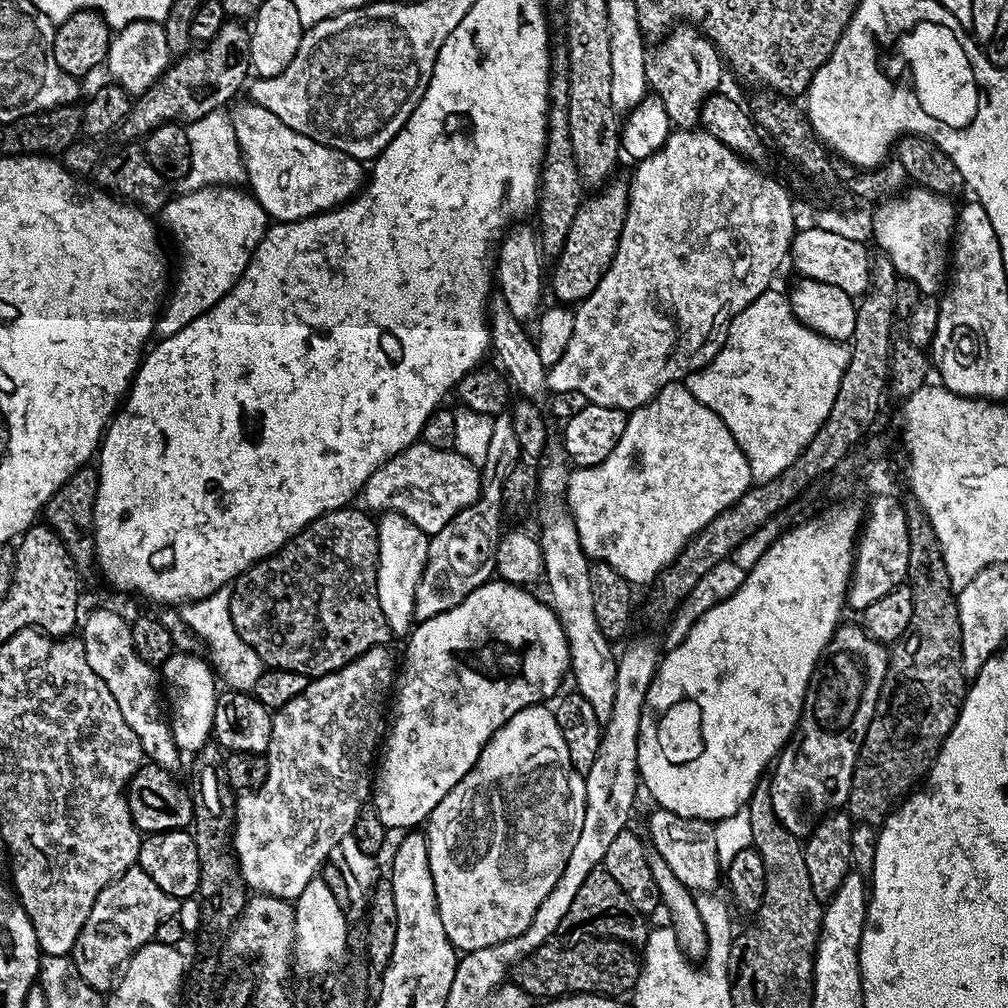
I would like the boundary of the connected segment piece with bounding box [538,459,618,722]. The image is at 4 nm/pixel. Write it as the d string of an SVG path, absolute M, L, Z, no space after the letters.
M545 459L543 461L545 464L539 465L538 468L540 474L539 495L542 497L542 503L539 505L539 508L541 508L538 539L540 541L540 553L544 559L543 575L546 580L548 576L548 592L552 595L550 607L560 620L562 630L568 639L568 664L571 679L576 679L575 691L582 698L586 698L586 702L590 702L590 706L594 706L594 714L600 721L606 722L610 718L614 706L618 652L617 649L612 649L615 648L613 641L608 640L606 634L602 634L602 630L598 627L598 617L594 614L594 593L590 587L590 557L582 550L578 530L574 526L574 518L572 513L568 511L567 503L562 502L568 491L569 465L563 459L560 459L561 461L547 460Z

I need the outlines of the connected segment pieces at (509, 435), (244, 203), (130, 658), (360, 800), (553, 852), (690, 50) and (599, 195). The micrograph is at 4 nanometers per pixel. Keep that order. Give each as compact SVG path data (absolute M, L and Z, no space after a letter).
M511 411L499 412L492 422L490 447L482 465L481 497L468 508L462 509L438 534L428 542L428 561L416 592L416 606L421 613L445 612L450 607L448 596L440 588L448 588L452 598L473 592L487 580L493 579L496 570L496 545L502 535L500 516L504 506L506 474L522 462L518 434L514 434Z
M230 184L204 185L185 191L180 194L182 196L171 197L161 209L160 216L164 218L169 232L176 240L181 256L178 276L176 278L175 275L164 307L156 319L157 337L173 336L194 319L210 311L244 276L254 250L260 245L270 226L270 218L251 193L236 188L239 187Z
M97 606L88 617L82 620L82 639L86 662L90 662L90 670L106 682L110 694L114 694L114 702L118 702L118 710L122 710L122 718L134 730L138 742L142 746L145 757L161 768L175 769L175 764L182 758L172 737L172 730L167 719L160 717L160 692L162 696L162 680L153 665L142 662L138 658L138 650L134 650L132 625L127 619L111 613L103 606Z
M388 646L371 648L346 666L309 679L306 690L298 698L290 698L286 706L272 712L272 733L266 753L268 773L259 788L235 797L236 828L234 824L230 832L236 864L253 893L296 901L308 883L317 879L331 852L335 853L342 840L353 833L355 819L374 784L374 761L386 728L384 703L387 700L389 703L398 672L397 657L396 660L392 657L390 649Z
M532 704L524 708L488 739L475 766L434 806L426 821L438 914L442 914L446 938L454 947L461 953L482 950L528 929L538 906L566 870L570 850L574 850L578 834L582 834L585 806L584 776L570 762L551 707Z
M685 27L686 30L671 31L660 43L645 51L644 65L646 78L651 91L659 97L666 108L668 121L680 130L692 130L699 125L701 106L706 97L713 95L722 80L724 62L716 46L699 29Z
M609 182L599 190L593 191L589 200L587 197L581 203L574 222L570 222L570 234L566 234L566 242L562 246L562 250L554 257L553 264L556 265L550 268L550 292L553 292L560 299L557 301L561 305L579 305L581 300L585 300L596 289L598 282L602 282L602 274L606 274L606 270L618 250L618 242L622 238L622 226L628 213L629 189L627 183L615 184L615 182Z

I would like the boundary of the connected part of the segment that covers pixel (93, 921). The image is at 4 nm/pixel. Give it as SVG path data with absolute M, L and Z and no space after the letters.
M138 866L127 868L98 893L94 906L90 906L90 914L70 953L72 963L78 966L95 992L107 993L113 987L121 965L140 945L153 943L158 926L166 922L166 918L177 915L181 911L179 908L182 908L181 901L166 894L150 874Z

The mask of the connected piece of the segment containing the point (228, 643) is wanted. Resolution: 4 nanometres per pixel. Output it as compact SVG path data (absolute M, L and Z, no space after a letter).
M231 587L219 588L206 598L185 603L179 611L190 631L200 637L206 652L208 648L209 654L212 655L210 664L218 673L219 679L223 683L225 680L232 688L238 688L237 691L250 692L254 683L258 682L258 678L266 670L266 665L248 643L242 642L238 630L234 630L234 622L230 618L231 597Z

